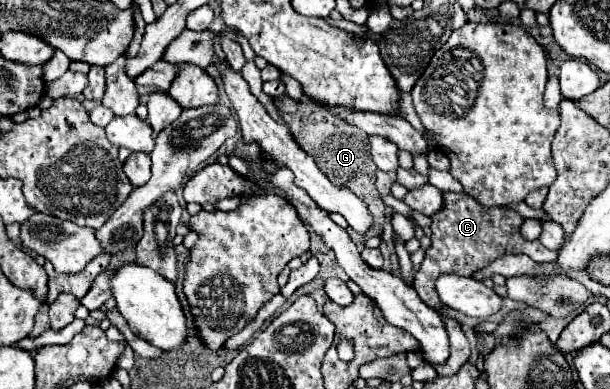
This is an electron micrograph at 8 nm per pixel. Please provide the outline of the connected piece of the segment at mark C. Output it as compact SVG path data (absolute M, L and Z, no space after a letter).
M443 191L443 207L431 215L431 247L425 251L425 259L415 273L415 291L419 293L421 301L441 311L445 307L439 301L439 295L435 291L435 279L443 273L455 273L463 277L471 277L475 271L487 267L497 257L503 257L505 253L525 253L537 263L553 261L557 259L555 251L545 249L537 241L525 241L519 233L523 223L523 217L507 207L479 207L475 199L471 199L467 193L451 193Z

